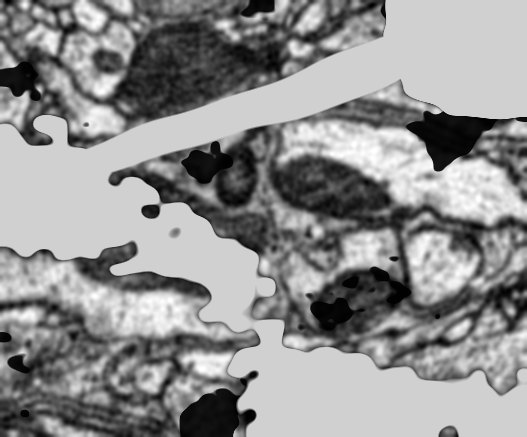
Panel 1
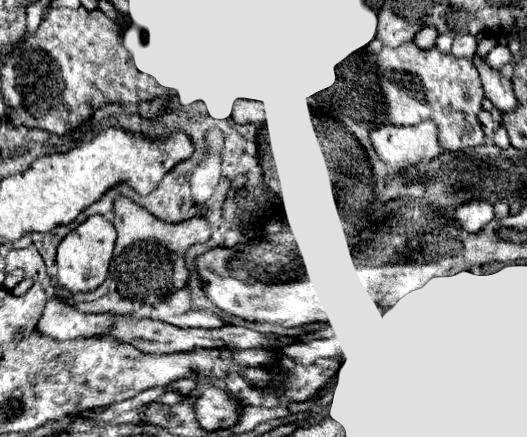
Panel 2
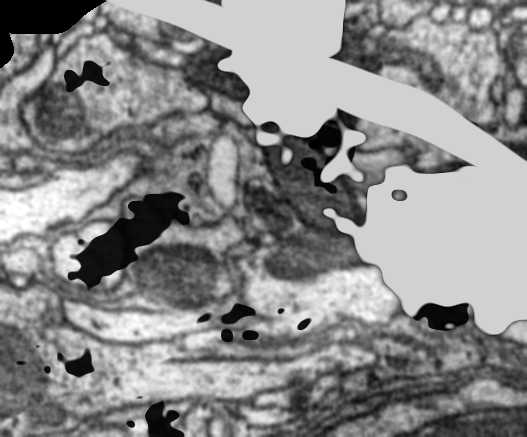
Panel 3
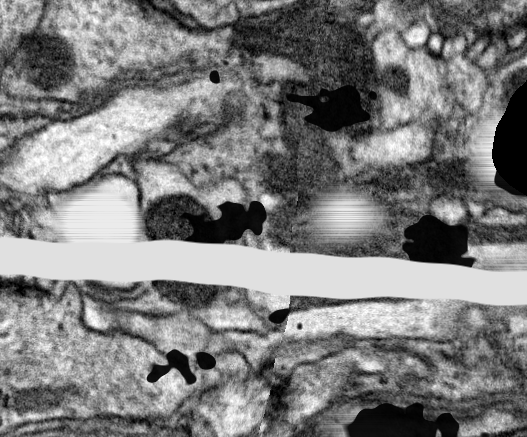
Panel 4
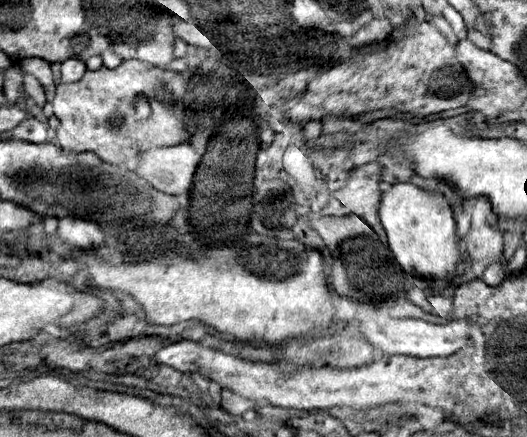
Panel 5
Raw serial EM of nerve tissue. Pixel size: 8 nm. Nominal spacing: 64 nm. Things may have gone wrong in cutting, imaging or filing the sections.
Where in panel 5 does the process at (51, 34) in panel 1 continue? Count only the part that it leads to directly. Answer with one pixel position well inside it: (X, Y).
(7, 118)

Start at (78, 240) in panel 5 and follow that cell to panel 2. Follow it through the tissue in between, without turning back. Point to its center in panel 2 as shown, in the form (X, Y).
(472, 216)

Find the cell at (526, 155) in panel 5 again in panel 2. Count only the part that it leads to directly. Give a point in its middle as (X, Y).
(52, 194)

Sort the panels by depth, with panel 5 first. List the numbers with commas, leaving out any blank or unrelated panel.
5, 3, 2, 4, 1

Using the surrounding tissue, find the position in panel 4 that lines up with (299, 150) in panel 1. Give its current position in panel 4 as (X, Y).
(230, 96)

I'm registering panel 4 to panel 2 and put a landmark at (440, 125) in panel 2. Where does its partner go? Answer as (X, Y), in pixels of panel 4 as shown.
(416, 131)

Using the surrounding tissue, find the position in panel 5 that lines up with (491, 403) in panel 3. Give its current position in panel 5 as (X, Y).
(43, 402)

